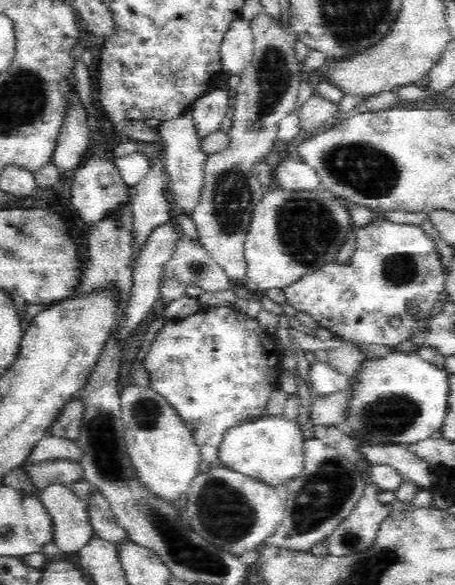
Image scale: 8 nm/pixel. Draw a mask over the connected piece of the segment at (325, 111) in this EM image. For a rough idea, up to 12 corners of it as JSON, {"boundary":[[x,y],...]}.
{"boundary":[[314,93],[297,113],[300,129],[324,128],[337,118],[337,103]]}

